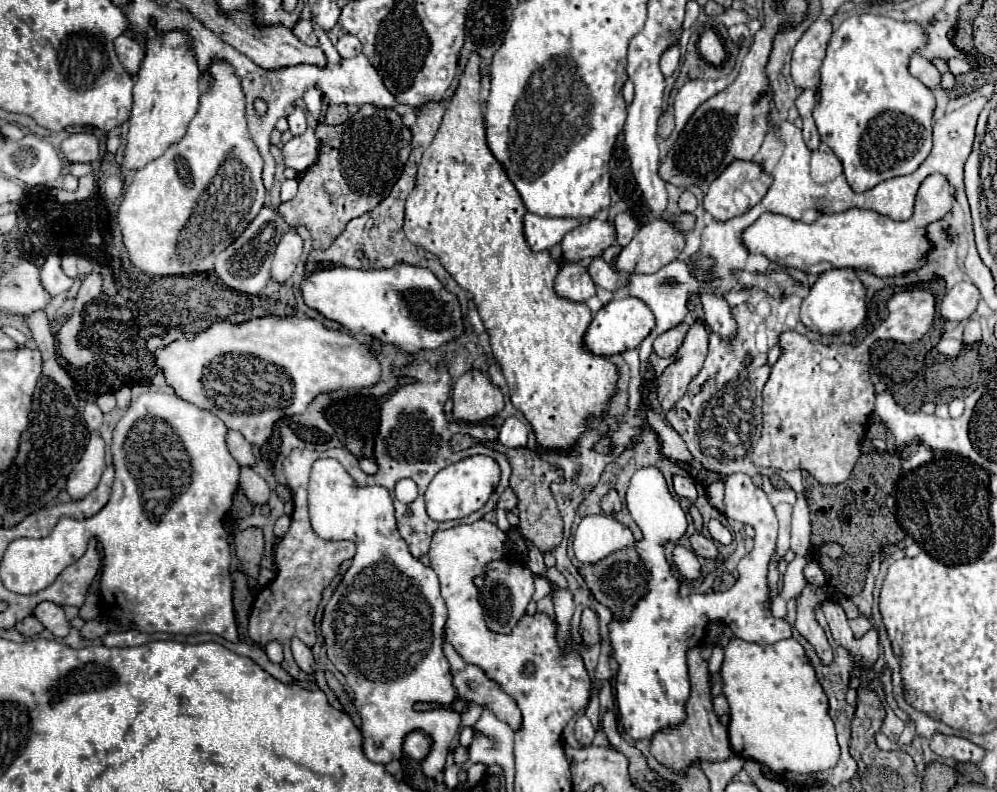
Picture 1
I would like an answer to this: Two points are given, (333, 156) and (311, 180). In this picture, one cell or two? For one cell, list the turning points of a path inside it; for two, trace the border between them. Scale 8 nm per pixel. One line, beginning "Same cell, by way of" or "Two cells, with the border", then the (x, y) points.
Same cell, by way of (323, 167)

